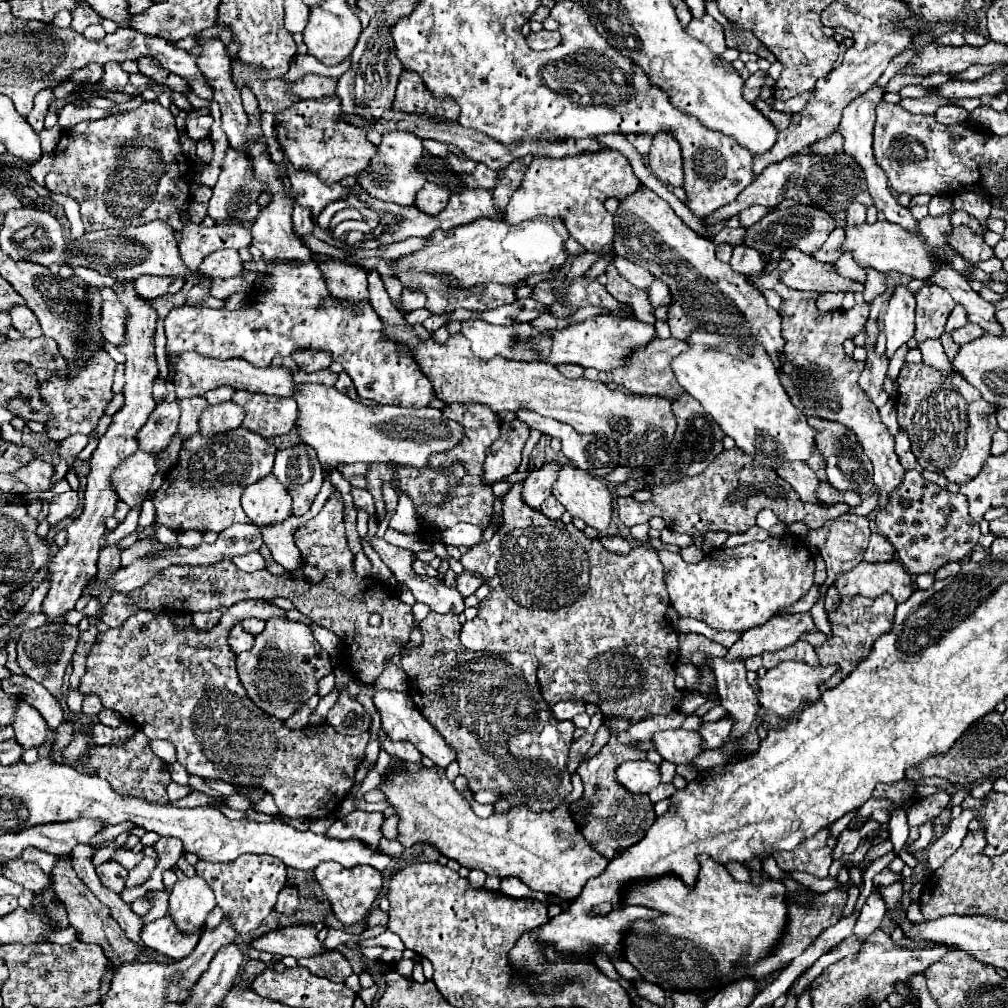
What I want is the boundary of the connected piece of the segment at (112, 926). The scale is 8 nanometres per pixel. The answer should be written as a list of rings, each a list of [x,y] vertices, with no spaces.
[[[60,860],[56,864],[56,870],[52,870],[52,884],[56,888],[58,898],[66,904],[66,910],[68,910],[68,916],[70,916],[70,926],[74,926],[78,930],[78,938],[82,942],[92,942],[92,944],[102,946],[104,956],[110,960],[110,964],[108,964],[108,968],[106,968],[106,972],[100,980],[100,1002],[106,998],[106,990],[110,988],[110,980],[122,964],[138,962],[138,958],[142,954],[146,954],[152,962],[160,962],[160,964],[174,964],[176,962],[176,960],[172,960],[164,954],[156,954],[156,950],[152,950],[152,948],[144,948],[144,946],[138,946],[132,940],[128,940],[124,930],[118,926],[118,922],[112,920],[112,916],[108,914],[108,908],[104,908],[102,902],[88,890],[88,886],[84,886],[84,882],[80,882],[80,878],[76,876],[76,872],[72,870],[72,866],[68,862]]]

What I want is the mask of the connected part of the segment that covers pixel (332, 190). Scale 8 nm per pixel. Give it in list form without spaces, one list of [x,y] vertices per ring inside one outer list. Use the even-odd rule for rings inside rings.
[[[284,158],[284,166],[288,170],[288,178],[292,184],[292,190],[296,192],[296,202],[300,206],[308,206],[312,210],[312,218],[316,222],[318,214],[326,208],[326,200],[328,196],[332,196],[332,200],[340,200],[340,198],[348,198],[348,196],[356,196],[360,201],[366,200],[366,196],[370,196],[364,192],[364,188],[358,184],[355,188],[346,188],[342,184],[322,184],[322,180],[318,178],[318,174],[314,172],[306,172],[306,170],[296,170],[288,158]]]

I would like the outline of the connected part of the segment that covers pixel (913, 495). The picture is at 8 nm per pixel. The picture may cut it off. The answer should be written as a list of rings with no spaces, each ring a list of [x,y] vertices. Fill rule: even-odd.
[[[906,470],[902,484],[888,496],[888,506],[876,510],[874,518],[878,534],[882,534],[898,552],[900,562],[910,574],[934,574],[948,562],[958,562],[974,550],[980,528],[968,514],[964,494],[952,494],[934,482],[926,482],[920,472]]]

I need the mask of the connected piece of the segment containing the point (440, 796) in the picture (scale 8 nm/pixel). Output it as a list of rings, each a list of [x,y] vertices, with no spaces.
[[[396,768],[390,774],[382,774],[382,778],[386,778],[386,782],[380,790],[386,794],[388,802],[396,806],[400,818],[398,834],[404,848],[416,842],[428,842],[464,868],[478,868],[494,876],[514,876],[534,890],[566,900],[576,898],[576,892],[584,888],[586,880],[600,874],[608,864],[606,858],[588,846],[584,836],[572,826],[572,818],[568,818],[568,802],[580,798],[584,792],[582,778],[576,772],[572,774],[574,794],[554,812],[536,814],[520,806],[488,818],[478,818],[468,800],[456,792],[454,784],[446,776],[440,776],[436,768],[426,768],[416,774],[400,774],[400,768]]]

